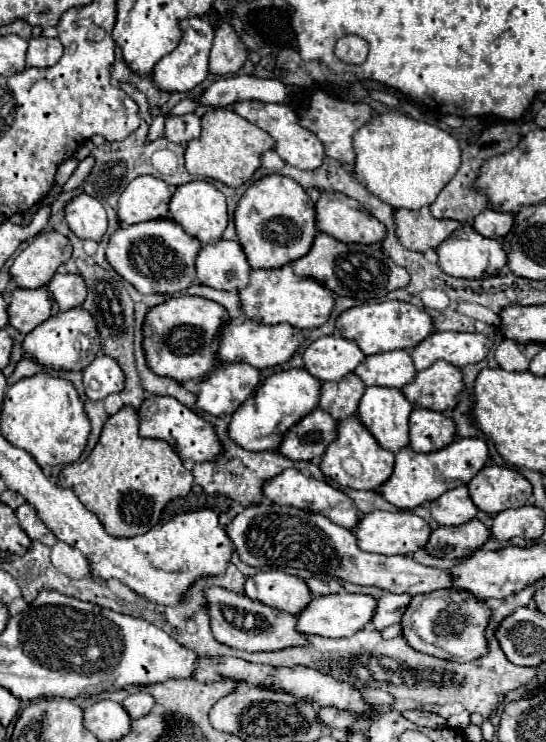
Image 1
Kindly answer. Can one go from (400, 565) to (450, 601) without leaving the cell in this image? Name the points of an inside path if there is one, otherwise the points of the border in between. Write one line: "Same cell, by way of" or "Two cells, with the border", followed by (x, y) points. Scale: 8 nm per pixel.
Two cells, with the border (413, 597), (417, 596), (418, 594), (434, 592), (434, 590), (441, 590), (444, 588), (450, 589)

